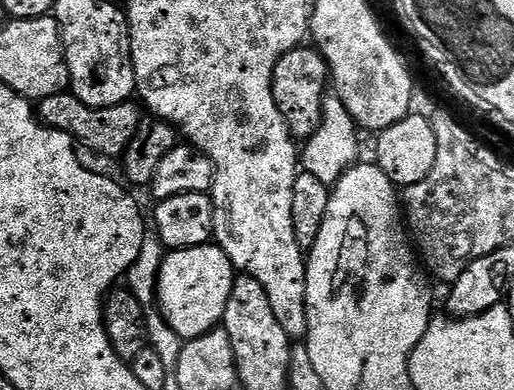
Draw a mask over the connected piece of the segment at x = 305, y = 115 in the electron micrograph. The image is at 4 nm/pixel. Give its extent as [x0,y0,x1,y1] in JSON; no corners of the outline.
[272,46,332,142]

